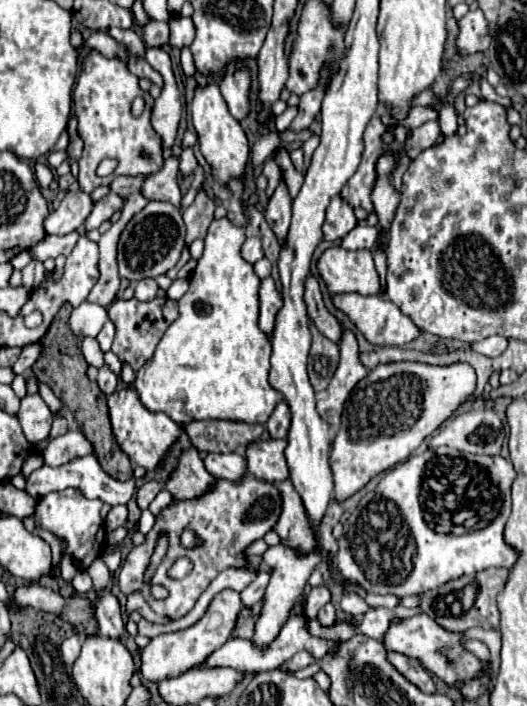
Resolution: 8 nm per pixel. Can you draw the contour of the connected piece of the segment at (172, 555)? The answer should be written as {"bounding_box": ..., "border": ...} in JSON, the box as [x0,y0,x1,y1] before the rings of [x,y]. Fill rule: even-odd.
{"bounding_box":[118,474,282,620],"border":[[[244,474],[244,478],[240,478],[240,482],[228,482],[228,480],[220,478],[200,498],[192,498],[192,500],[174,500],[172,498],[172,502],[166,508],[162,508],[160,514],[156,516],[156,524],[146,534],[146,542],[140,544],[140,546],[134,546],[130,550],[130,554],[126,556],[126,560],[122,562],[120,576],[118,576],[120,590],[126,596],[132,594],[132,592],[140,592],[156,614],[170,616],[172,620],[182,618],[184,614],[188,614],[192,610],[192,606],[196,604],[200,594],[208,588],[208,584],[222,570],[244,568],[246,566],[244,550],[252,542],[260,540],[268,530],[274,528],[274,524],[278,522],[278,516],[280,516],[280,502],[282,500],[280,500],[280,492],[276,490],[276,486],[270,484],[270,482],[252,478],[252,474]],[[186,528],[192,530],[202,544],[192,546],[192,548],[184,548],[180,544],[180,534]],[[162,530],[166,530],[168,536],[170,536],[170,548],[168,548],[164,560],[160,562],[160,566],[156,568],[154,584],[164,586],[168,590],[168,596],[164,600],[154,600],[148,586],[142,582],[142,576],[146,572],[146,566],[148,566],[150,558],[152,558],[158,532],[162,532]],[[180,556],[188,556],[194,562],[194,568],[186,578],[178,580],[176,584],[170,584],[170,578],[168,578],[166,570]]]}

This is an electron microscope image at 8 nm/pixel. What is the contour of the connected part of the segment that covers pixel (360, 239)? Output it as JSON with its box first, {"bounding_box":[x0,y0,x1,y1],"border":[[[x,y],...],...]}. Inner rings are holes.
{"bounding_box":[342,226,378,250],"border":[[[356,226],[342,238],[342,248],[346,250],[372,250],[378,240],[378,230],[374,226]]]}

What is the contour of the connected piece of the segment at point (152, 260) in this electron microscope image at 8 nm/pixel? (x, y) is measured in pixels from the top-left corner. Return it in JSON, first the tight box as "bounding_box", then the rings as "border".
{"bounding_box":[118,200,186,282],"border":[[[150,200],[142,212],[138,212],[124,228],[118,242],[118,266],[120,276],[130,282],[138,282],[144,278],[156,278],[170,268],[176,266],[184,248],[186,226],[182,220],[182,212],[170,202]]]}

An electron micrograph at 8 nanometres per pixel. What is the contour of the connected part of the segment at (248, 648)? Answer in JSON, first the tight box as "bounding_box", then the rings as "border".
{"bounding_box":[204,612,338,674],"border":[[[302,612],[302,614],[298,614],[296,618],[290,618],[288,622],[286,622],[286,626],[282,628],[282,632],[280,632],[280,636],[268,646],[268,648],[256,648],[250,640],[244,640],[244,638],[236,638],[236,640],[228,640],[222,648],[218,648],[208,660],[206,660],[206,664],[204,666],[230,666],[230,668],[236,668],[236,670],[248,670],[248,672],[252,672],[252,674],[258,674],[258,672],[266,672],[266,670],[274,670],[274,668],[278,668],[284,660],[288,660],[288,658],[292,658],[296,652],[300,652],[300,650],[308,650],[316,660],[320,660],[320,658],[324,658],[326,654],[330,654],[330,652],[334,652],[338,646],[336,644],[332,644],[330,640],[322,640],[322,638],[314,638],[308,630],[306,630],[306,614]]]}

